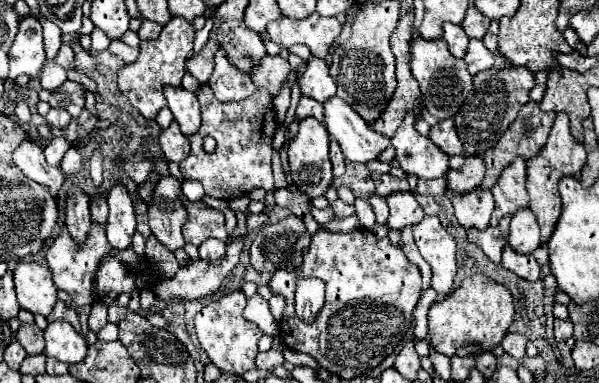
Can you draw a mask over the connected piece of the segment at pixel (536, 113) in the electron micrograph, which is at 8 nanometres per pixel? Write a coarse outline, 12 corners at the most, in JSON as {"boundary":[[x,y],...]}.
{"boundary":[[528,101],[492,151],[482,189],[516,157],[536,157],[556,113]]}

